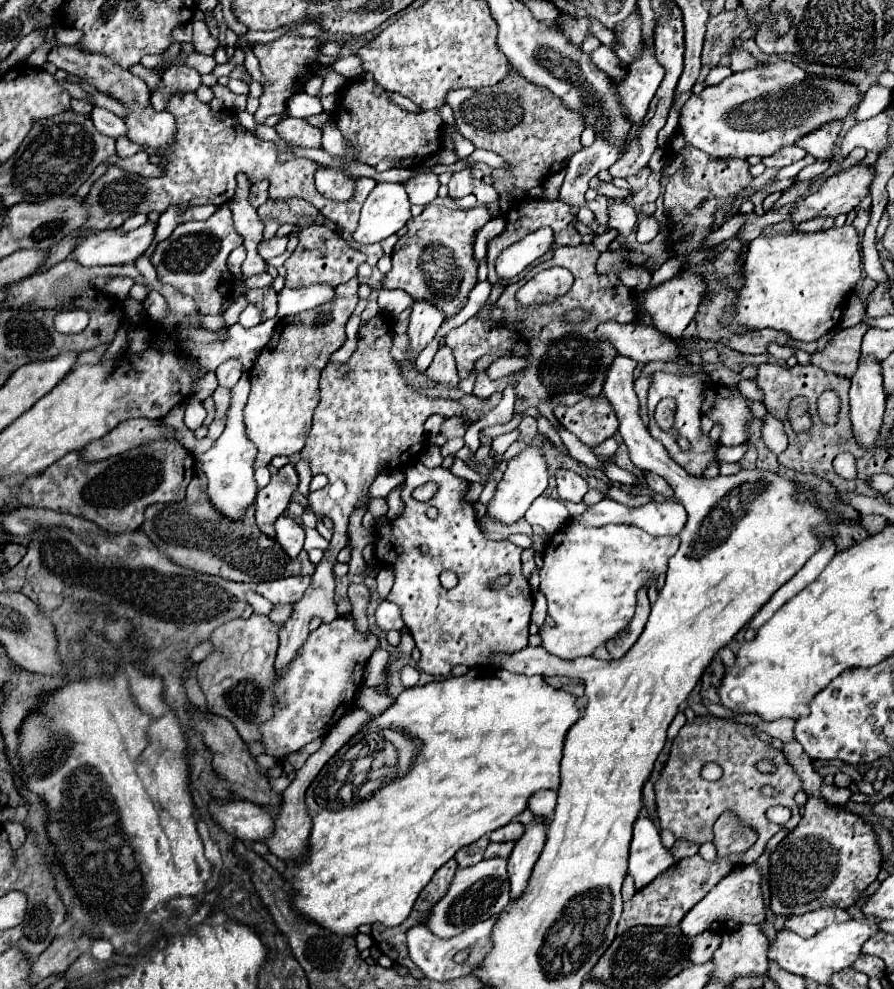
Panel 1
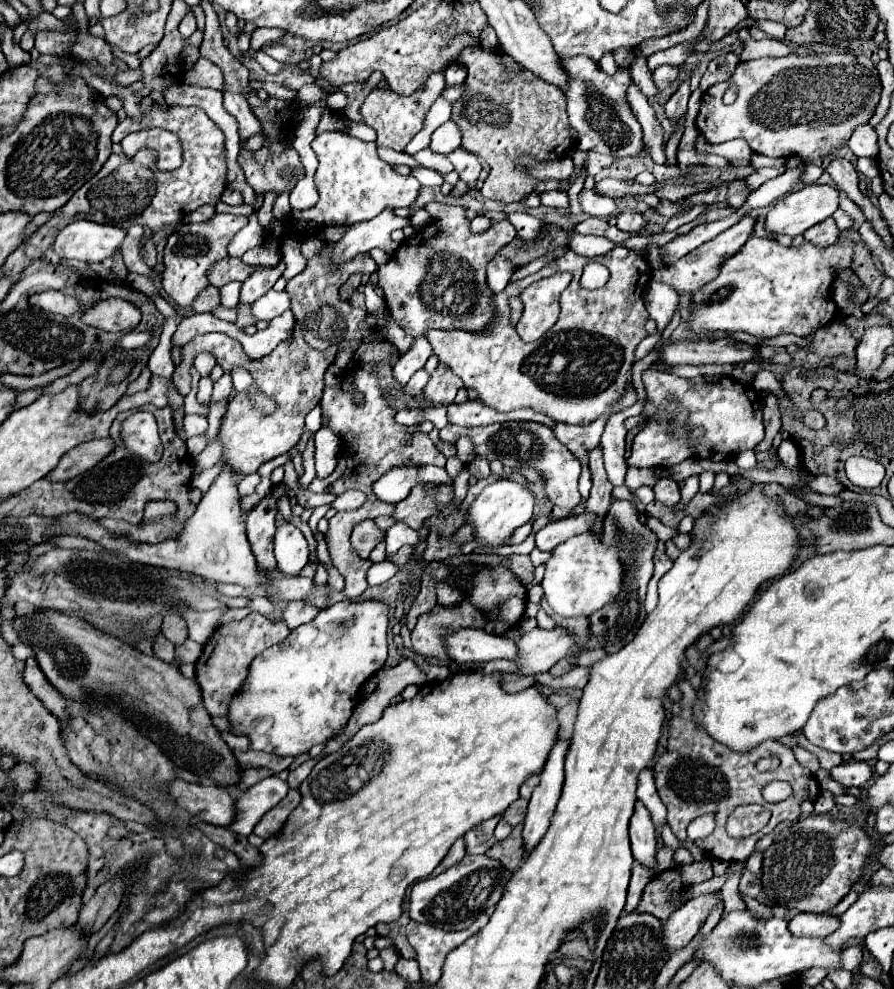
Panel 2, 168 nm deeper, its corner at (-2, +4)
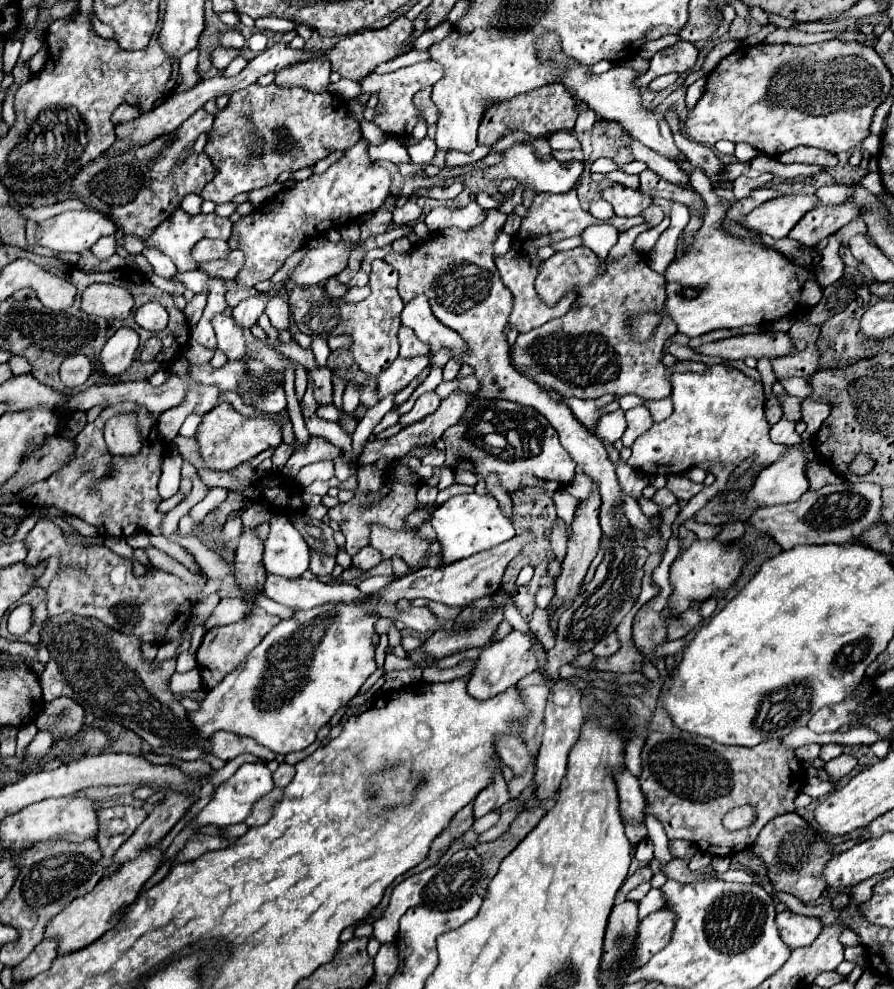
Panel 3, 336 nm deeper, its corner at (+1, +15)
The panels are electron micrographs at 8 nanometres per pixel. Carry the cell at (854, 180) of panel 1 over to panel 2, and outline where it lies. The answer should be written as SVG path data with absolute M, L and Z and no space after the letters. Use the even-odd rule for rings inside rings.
M806 185L800 191L782 197L766 217L766 229L786 233L790 237L802 235L808 227L828 219L840 201L840 191L832 185Z

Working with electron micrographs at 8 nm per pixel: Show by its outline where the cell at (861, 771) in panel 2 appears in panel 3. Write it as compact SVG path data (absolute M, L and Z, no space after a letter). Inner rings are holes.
M841 754L841 756L837 756L837 758L833 758L833 760L829 760L829 762L825 764L825 772L827 772L833 780L839 780L839 778L847 776L855 766L857 766L857 758L849 756L849 754Z

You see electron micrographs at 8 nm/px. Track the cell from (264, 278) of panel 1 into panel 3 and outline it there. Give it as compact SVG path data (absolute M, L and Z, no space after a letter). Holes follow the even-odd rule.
M199 240L193 246L193 258L195 262L209 262L217 258L225 258L229 254L229 244L225 240Z

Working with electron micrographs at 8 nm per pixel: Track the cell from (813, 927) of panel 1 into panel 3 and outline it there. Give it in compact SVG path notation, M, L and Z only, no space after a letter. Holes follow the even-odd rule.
M791 910L777 914L775 924L779 928L781 940L785 940L785 944L789 944L791 950L809 946L819 936L819 932L823 930L819 918L799 916L799 914L793 914Z

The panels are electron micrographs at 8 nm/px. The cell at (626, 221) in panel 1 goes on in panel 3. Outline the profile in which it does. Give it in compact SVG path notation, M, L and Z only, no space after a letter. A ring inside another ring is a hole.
M517 142L503 152L499 164L483 170L483 178L489 180L489 182L501 182L501 180L507 180L507 178L515 178L521 186L531 188L535 194L543 194L543 192L563 194L563 192L569 192L573 188L573 184L581 176L581 168L583 168L583 162L579 162L579 160L571 160L567 166L553 160L553 158L551 160L539 160L539 156L533 152L531 144L525 144L525 142L519 144Z

